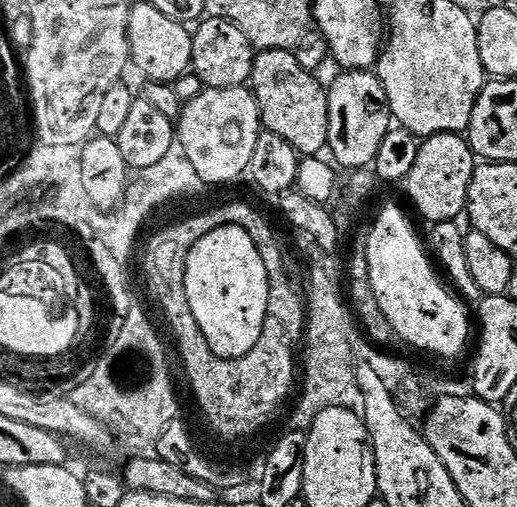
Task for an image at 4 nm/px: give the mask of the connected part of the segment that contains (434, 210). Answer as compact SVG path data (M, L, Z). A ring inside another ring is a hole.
M436 134L424 139L418 148L415 166L403 181L413 206L429 224L456 221L469 205L471 176L475 169L475 155L461 134Z

